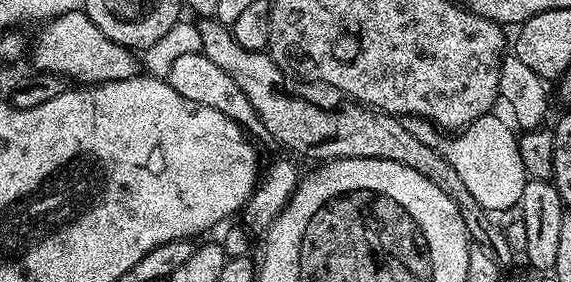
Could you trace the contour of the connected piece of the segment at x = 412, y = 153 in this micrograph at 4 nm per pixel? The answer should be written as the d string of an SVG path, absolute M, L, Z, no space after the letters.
M202 17L197 20L198 32L202 38L201 52L220 65L232 80L244 89L244 97L252 101L252 109L264 121L264 129L268 129L270 139L280 146L287 147L295 156L307 155L314 161L332 159L351 159L352 157L372 157L400 161L400 165L408 165L408 169L416 169L416 173L424 173L432 185L444 189L448 197L460 209L462 219L466 222L466 233L477 246L484 248L488 255L497 259L502 266L509 266L512 249L501 229L494 225L492 215L481 207L479 202L469 193L456 170L444 156L429 142L417 139L403 120L396 115L376 111L373 107L363 107L353 101L343 102L343 107L334 107L329 111L318 103L309 103L298 95L286 92L287 76L276 65L276 61L265 50L249 51L234 40L233 30L227 24L218 22L213 17Z

